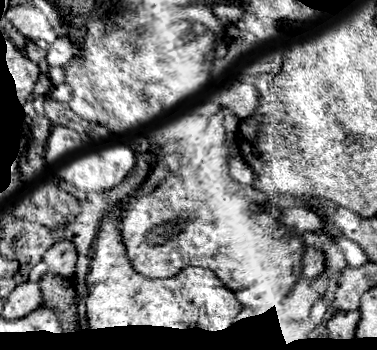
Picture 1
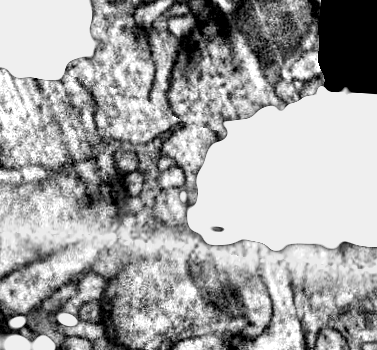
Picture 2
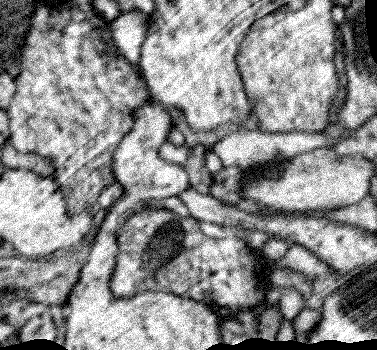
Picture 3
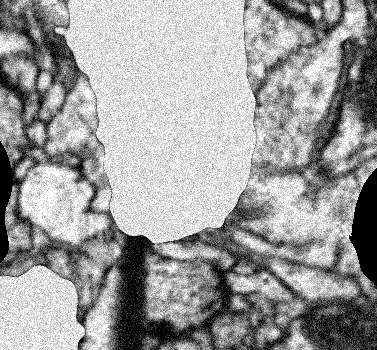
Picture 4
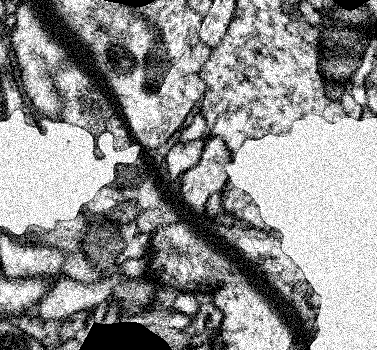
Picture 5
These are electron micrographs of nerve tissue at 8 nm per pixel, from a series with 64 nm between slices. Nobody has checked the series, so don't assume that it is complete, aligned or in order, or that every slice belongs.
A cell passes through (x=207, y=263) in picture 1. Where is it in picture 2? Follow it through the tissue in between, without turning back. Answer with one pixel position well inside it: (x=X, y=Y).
(x=206, y=287)

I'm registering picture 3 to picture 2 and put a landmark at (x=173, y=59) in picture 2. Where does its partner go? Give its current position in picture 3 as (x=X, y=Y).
(x=117, y=50)

